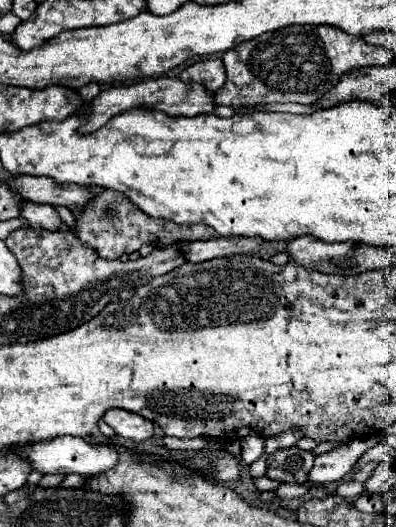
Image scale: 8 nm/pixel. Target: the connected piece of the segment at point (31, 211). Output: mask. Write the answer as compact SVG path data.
M23 202L21 204L21 218L29 222L31 228L45 228L45 230L59 230L61 218L49 204L37 202Z

